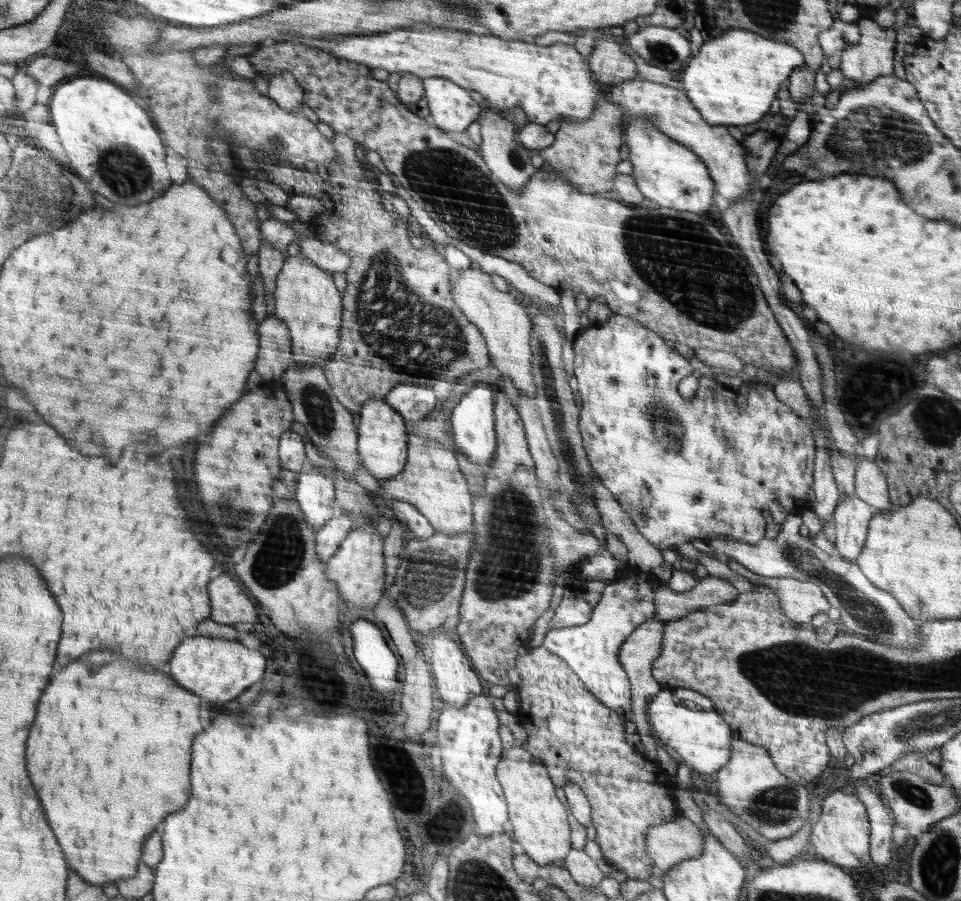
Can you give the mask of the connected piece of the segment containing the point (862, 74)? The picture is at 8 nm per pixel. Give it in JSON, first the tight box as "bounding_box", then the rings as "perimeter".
{"bounding_box":[841,16,896,85],"perimeter":[[[861,16],[858,21],[861,37],[856,44],[841,51],[841,65],[846,85],[868,85],[878,77],[892,75],[892,64],[894,64],[894,46],[896,46],[896,34],[893,28],[878,26],[871,18]]]}

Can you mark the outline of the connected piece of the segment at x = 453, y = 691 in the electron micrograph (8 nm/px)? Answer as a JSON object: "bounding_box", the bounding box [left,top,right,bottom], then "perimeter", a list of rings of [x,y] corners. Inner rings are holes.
{"bounding_box":[426,630,482,707],"perimeter":[[[440,630],[430,635],[426,642],[429,646],[428,660],[432,666],[432,676],[435,680],[434,687],[436,694],[440,694],[441,700],[450,706],[462,707],[469,704],[473,698],[482,693],[482,686],[480,686],[480,678],[472,668],[472,661],[466,658],[466,654],[458,648],[458,644],[454,644],[450,640],[450,636],[445,631]]]}

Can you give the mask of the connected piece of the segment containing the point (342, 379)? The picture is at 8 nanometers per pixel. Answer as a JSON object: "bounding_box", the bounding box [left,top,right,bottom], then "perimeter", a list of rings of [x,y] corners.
{"bounding_box":[250,132,492,413],"perimeter":[[[335,132],[332,146],[336,150],[336,160],[328,168],[328,180],[262,151],[254,152],[258,169],[250,173],[259,179],[271,180],[290,195],[307,194],[316,198],[323,206],[323,211],[315,216],[316,226],[320,228],[316,237],[328,240],[338,250],[345,251],[352,262],[352,266],[344,274],[346,289],[342,292],[344,316],[340,344],[330,361],[322,364],[338,402],[352,413],[360,413],[371,398],[383,398],[398,384],[422,382],[422,385],[426,385],[426,382],[442,382],[444,378],[450,382],[458,382],[459,378],[474,374],[474,370],[488,367],[492,364],[492,357],[484,336],[454,303],[453,282],[448,276],[451,266],[436,252],[435,245],[427,244],[416,250],[408,242],[406,224],[400,222],[396,214],[386,214],[382,210],[380,194],[370,186],[356,157],[355,140]]]}

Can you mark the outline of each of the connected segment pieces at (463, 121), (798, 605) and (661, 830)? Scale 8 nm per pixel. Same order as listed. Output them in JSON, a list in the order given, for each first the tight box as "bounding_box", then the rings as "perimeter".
[{"bounding_box":[423,78,480,133],"perimeter":[[[450,78],[423,80],[430,109],[429,121],[446,133],[464,132],[478,118],[480,106],[470,98],[468,89]]]},{"bounding_box":[726,558,831,624],"perimeter":[[[731,558],[726,563],[734,572],[748,578],[756,585],[772,588],[778,594],[785,614],[794,624],[810,623],[815,614],[827,613],[831,607],[824,596],[822,585],[818,585],[815,581],[806,584],[805,581],[792,577],[782,577],[773,581],[771,578],[747,570]]]},{"bounding_box":[645,816,702,872],"perimeter":[[[679,816],[670,822],[649,828],[645,841],[646,850],[654,866],[666,872],[675,864],[702,855],[702,834],[688,818]]]}]

